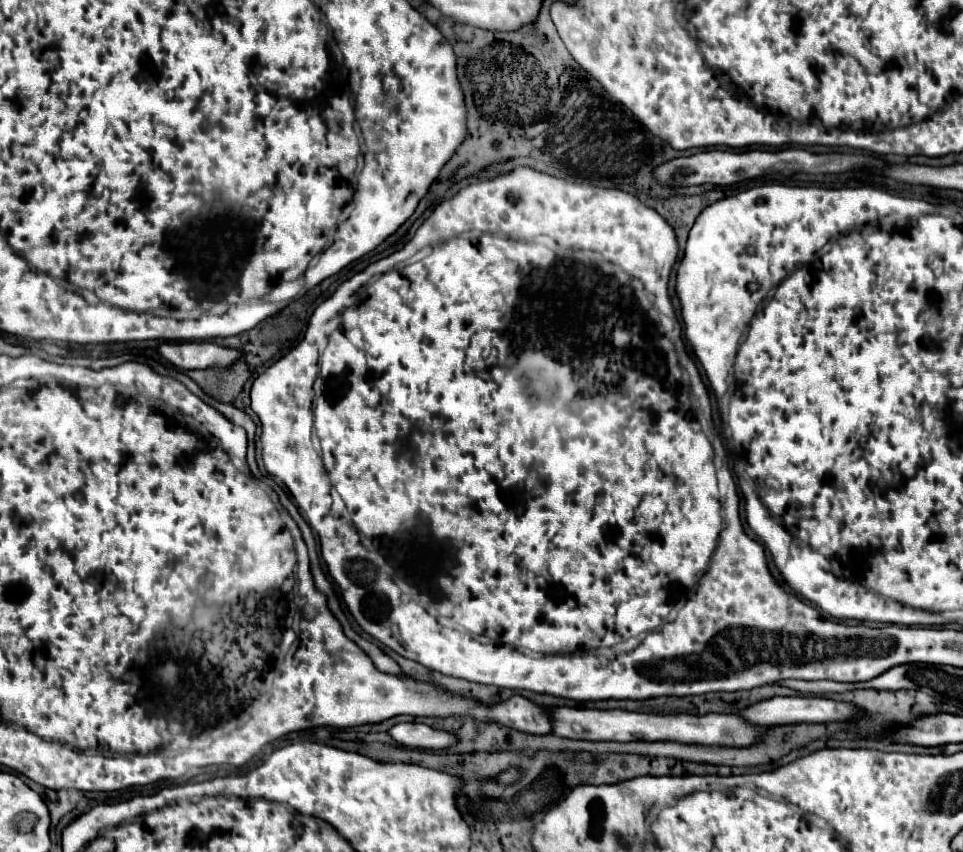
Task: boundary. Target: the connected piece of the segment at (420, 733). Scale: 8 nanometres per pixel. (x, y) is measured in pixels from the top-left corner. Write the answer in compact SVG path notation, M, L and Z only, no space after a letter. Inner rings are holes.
M397 723L389 729L389 735L393 741L407 749L445 749L453 745L453 735L447 735L445 731L427 727L423 723Z

